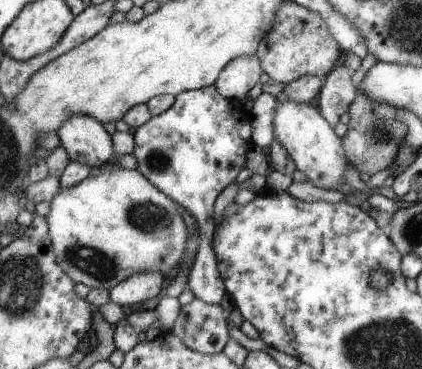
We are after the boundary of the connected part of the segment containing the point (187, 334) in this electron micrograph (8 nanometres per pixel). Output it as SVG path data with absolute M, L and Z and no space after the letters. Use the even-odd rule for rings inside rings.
M193 298L189 304L181 307L181 312L170 332L182 339L191 350L201 353L221 353L230 339L227 316L228 313L221 305L212 305Z

